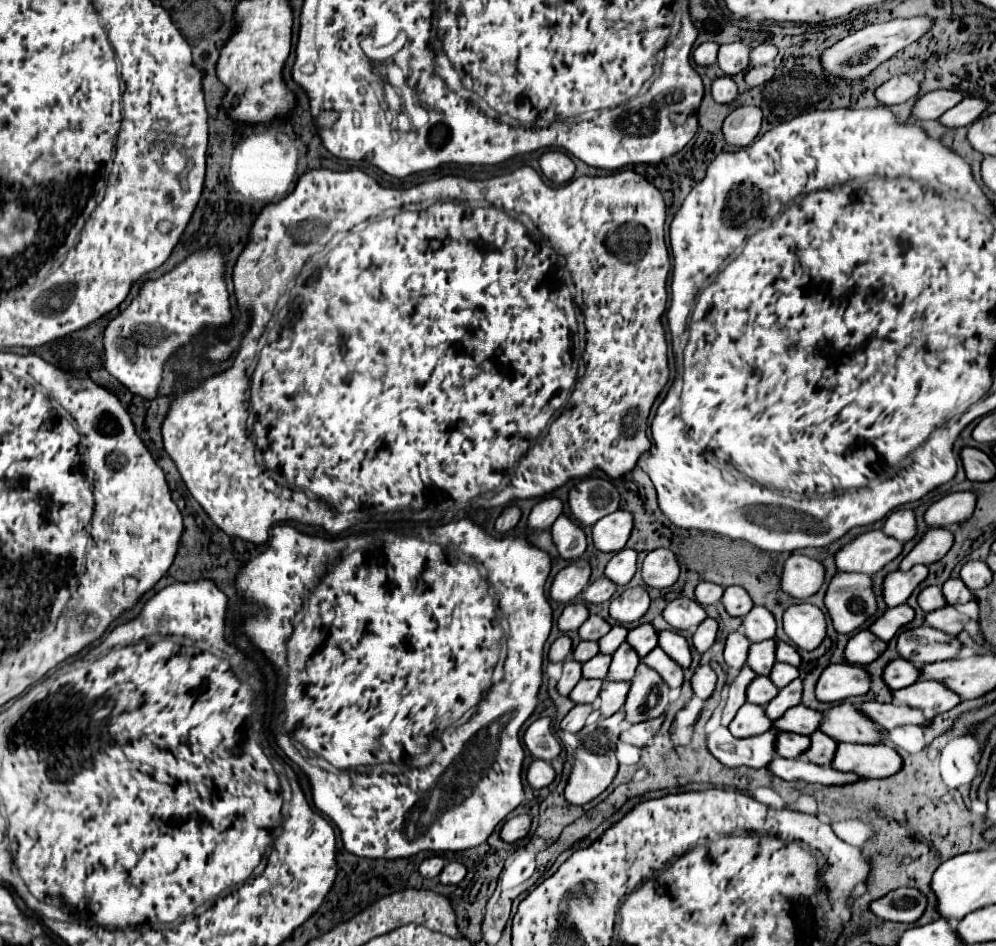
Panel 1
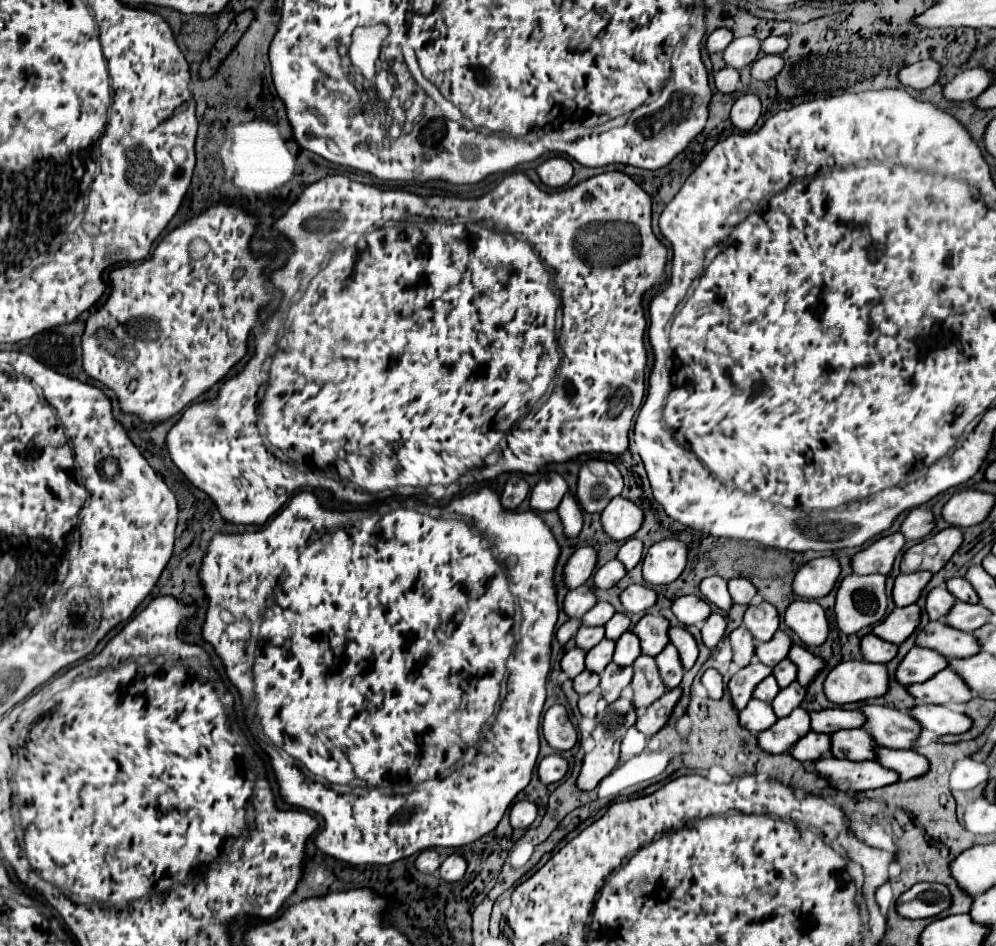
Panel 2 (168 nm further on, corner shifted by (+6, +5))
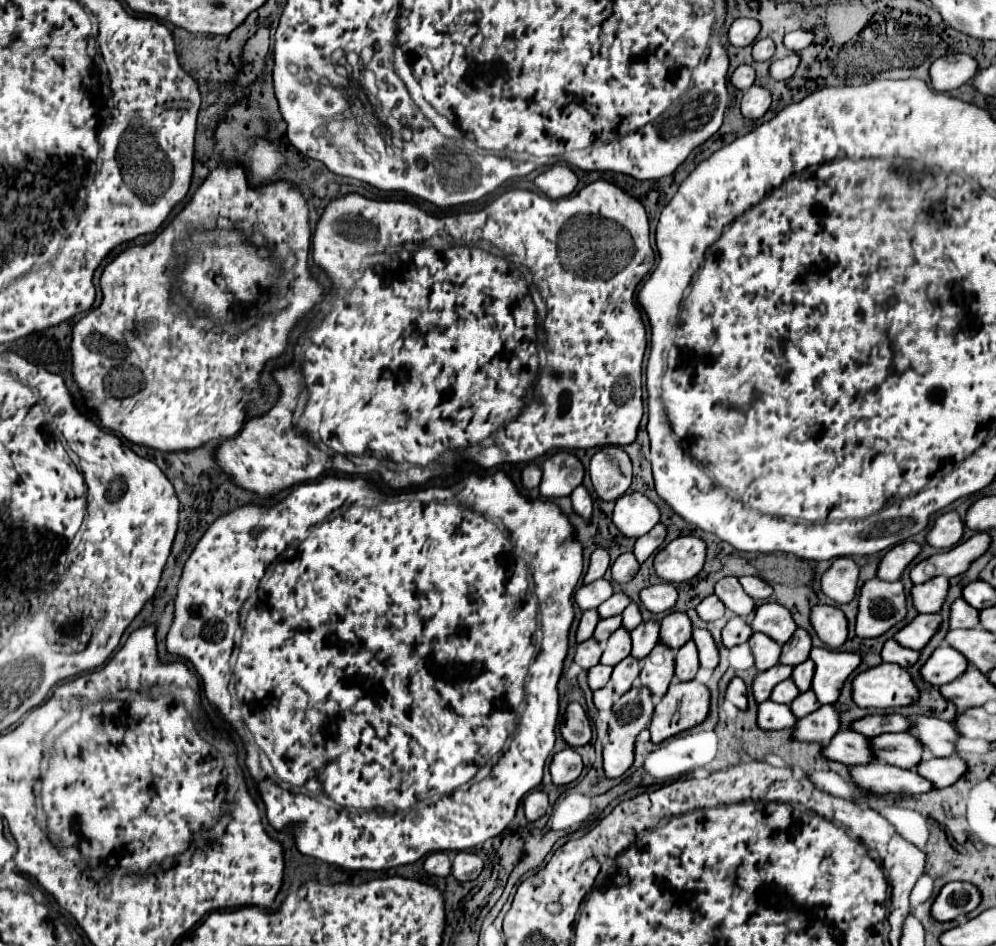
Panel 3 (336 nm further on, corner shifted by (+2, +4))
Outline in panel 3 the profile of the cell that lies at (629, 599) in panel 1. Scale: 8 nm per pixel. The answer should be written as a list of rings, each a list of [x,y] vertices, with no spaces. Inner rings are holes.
[[[659,583],[651,585],[641,591],[641,603],[651,611],[651,613],[663,613],[673,609],[677,603],[677,589],[671,583]]]

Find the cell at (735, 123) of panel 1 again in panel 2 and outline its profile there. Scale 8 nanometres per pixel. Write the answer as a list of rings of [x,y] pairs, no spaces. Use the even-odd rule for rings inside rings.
[[[745,94],[735,100],[731,108],[731,122],[737,130],[749,132],[761,116],[761,102],[755,94]]]

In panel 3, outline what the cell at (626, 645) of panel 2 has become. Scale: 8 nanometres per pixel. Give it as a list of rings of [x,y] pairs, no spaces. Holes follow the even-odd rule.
[[[651,619],[641,623],[637,629],[631,631],[631,639],[633,639],[633,651],[631,655],[637,659],[643,659],[651,653],[651,649],[657,645],[659,641],[659,621]]]

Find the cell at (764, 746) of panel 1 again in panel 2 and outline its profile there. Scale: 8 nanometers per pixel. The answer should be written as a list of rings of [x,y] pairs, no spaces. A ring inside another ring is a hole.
[[[803,708],[793,710],[793,714],[779,718],[769,730],[757,734],[757,746],[769,754],[781,754],[789,750],[801,736],[809,732],[809,712]]]

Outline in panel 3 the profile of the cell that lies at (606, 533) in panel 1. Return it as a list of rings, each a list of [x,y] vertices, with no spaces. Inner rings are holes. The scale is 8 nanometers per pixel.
[[[627,491],[615,503],[613,523],[625,537],[641,537],[659,523],[659,509],[643,493]]]

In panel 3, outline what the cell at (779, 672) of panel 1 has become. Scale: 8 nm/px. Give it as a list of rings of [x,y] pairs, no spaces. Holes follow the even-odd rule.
[[[807,659],[805,663],[799,663],[795,669],[793,669],[793,681],[795,685],[799,687],[801,693],[809,691],[811,689],[811,681],[813,681],[813,661]]]

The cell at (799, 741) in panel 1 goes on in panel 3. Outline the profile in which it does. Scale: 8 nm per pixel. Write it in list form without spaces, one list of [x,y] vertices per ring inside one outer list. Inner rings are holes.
[[[839,731],[825,747],[823,755],[827,759],[845,763],[845,765],[865,765],[871,761],[877,761],[873,755],[873,745],[871,739],[857,733],[857,731]]]

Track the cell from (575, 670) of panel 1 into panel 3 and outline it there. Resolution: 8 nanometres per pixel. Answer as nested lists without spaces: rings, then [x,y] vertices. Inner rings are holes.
[[[591,637],[591,639],[583,641],[583,643],[579,643],[579,647],[575,651],[575,663],[579,667],[583,667],[583,669],[591,669],[593,665],[599,663],[601,653],[603,653],[601,645]]]

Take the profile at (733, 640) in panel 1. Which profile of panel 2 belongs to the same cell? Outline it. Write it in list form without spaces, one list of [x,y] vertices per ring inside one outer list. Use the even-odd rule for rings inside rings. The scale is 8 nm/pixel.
[[[739,626],[735,628],[731,634],[729,634],[729,642],[731,642],[731,648],[733,648],[733,662],[737,666],[747,666],[753,652],[755,652],[755,646],[753,646],[753,636],[749,634],[747,628]]]

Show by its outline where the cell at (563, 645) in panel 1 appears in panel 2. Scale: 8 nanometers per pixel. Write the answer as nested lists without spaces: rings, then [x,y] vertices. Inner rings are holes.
[[[567,620],[563,626],[559,626],[559,630],[555,634],[559,644],[565,644],[571,636],[575,636],[575,632],[579,630],[579,624],[581,624],[581,620]]]

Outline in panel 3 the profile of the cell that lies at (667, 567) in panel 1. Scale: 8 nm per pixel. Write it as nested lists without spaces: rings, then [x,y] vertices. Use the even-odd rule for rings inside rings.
[[[679,537],[655,555],[655,571],[663,581],[681,583],[693,579],[705,563],[707,545],[699,537]]]

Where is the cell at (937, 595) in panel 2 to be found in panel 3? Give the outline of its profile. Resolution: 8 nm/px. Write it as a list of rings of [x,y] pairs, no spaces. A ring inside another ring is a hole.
[[[957,599],[951,605],[951,629],[973,629],[979,627],[979,611],[969,607],[965,599]]]

